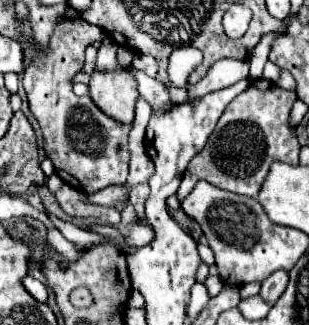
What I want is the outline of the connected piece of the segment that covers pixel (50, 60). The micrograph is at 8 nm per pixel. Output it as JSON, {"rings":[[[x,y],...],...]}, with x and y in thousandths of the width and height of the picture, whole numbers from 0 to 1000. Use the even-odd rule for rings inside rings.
{"rings":[[[201,55],[162,117],[162,160],[123,154],[123,185],[104,191],[117,203],[91,197],[97,209],[84,209],[71,240],[97,338],[136,388],[149,480],[168,492],[181,535],[265,591],[317,591],[356,566],[401,566],[421,517],[421,388],[382,382],[330,351],[285,295],[246,295],[233,283],[233,234],[272,203],[272,148],[324,117],[337,117],[324,80],[265,55]]]}

